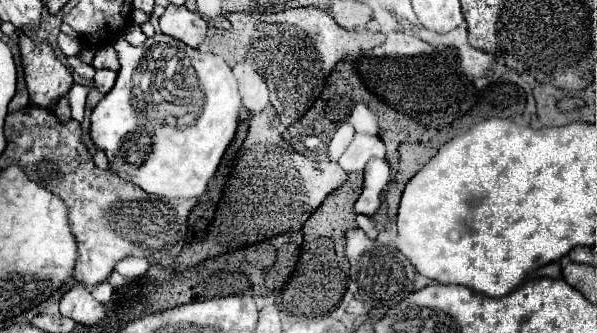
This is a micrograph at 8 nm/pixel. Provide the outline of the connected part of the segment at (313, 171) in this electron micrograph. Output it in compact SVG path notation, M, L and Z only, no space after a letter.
M273 106L249 120L249 134L237 154L231 180L227 180L223 198L217 206L213 230L203 242L187 246L179 256L175 270L193 266L205 258L233 252L287 232L299 232L321 202L347 180L347 172L337 162L315 162L293 150L279 130L279 116Z

